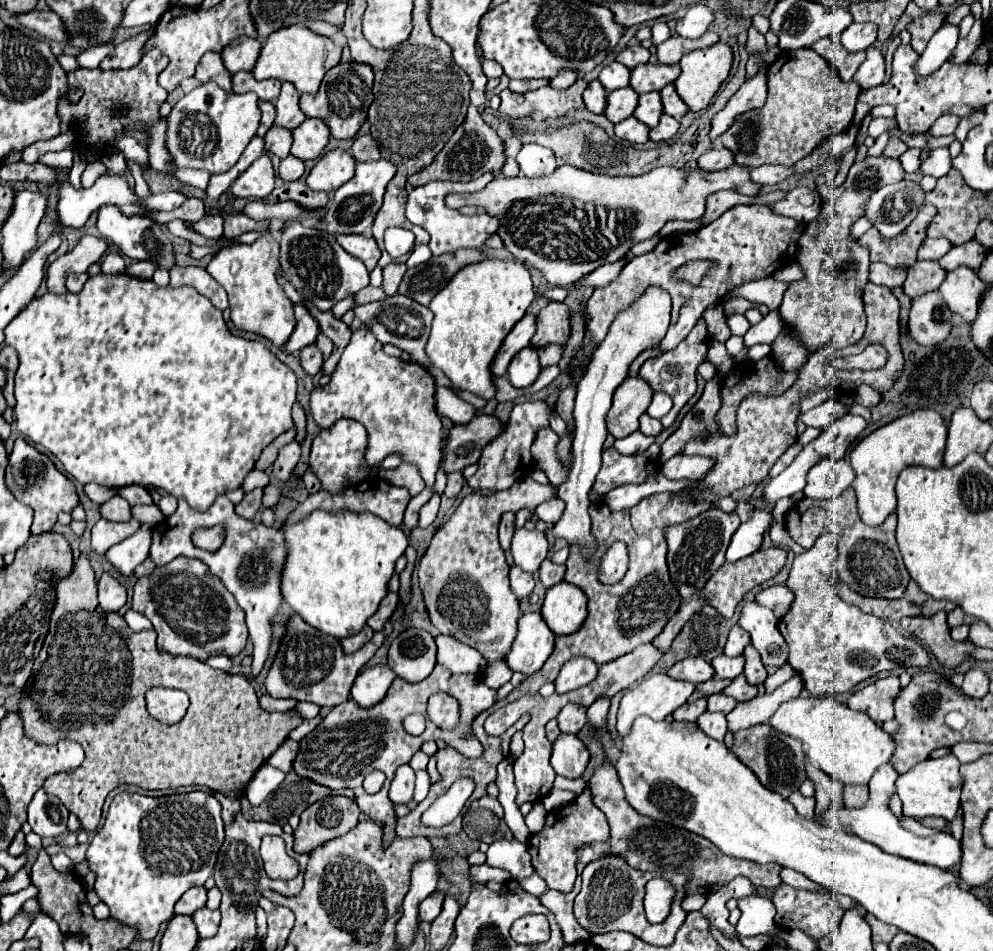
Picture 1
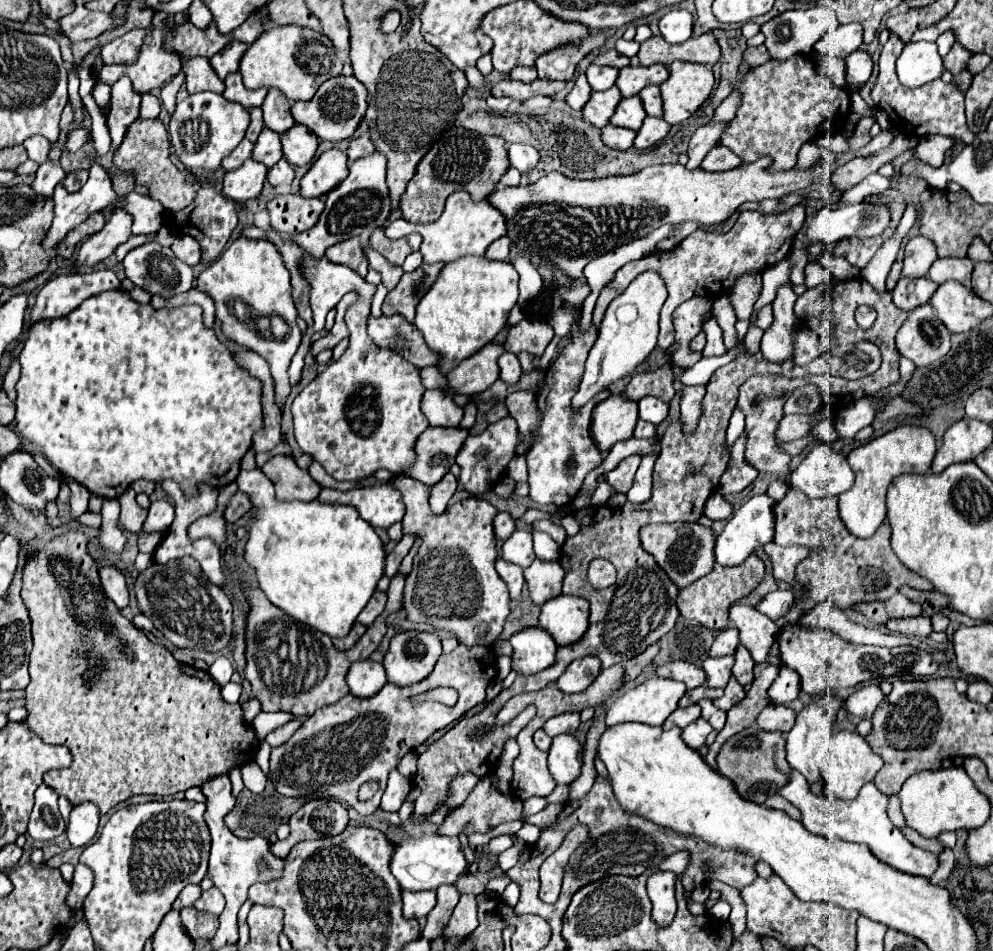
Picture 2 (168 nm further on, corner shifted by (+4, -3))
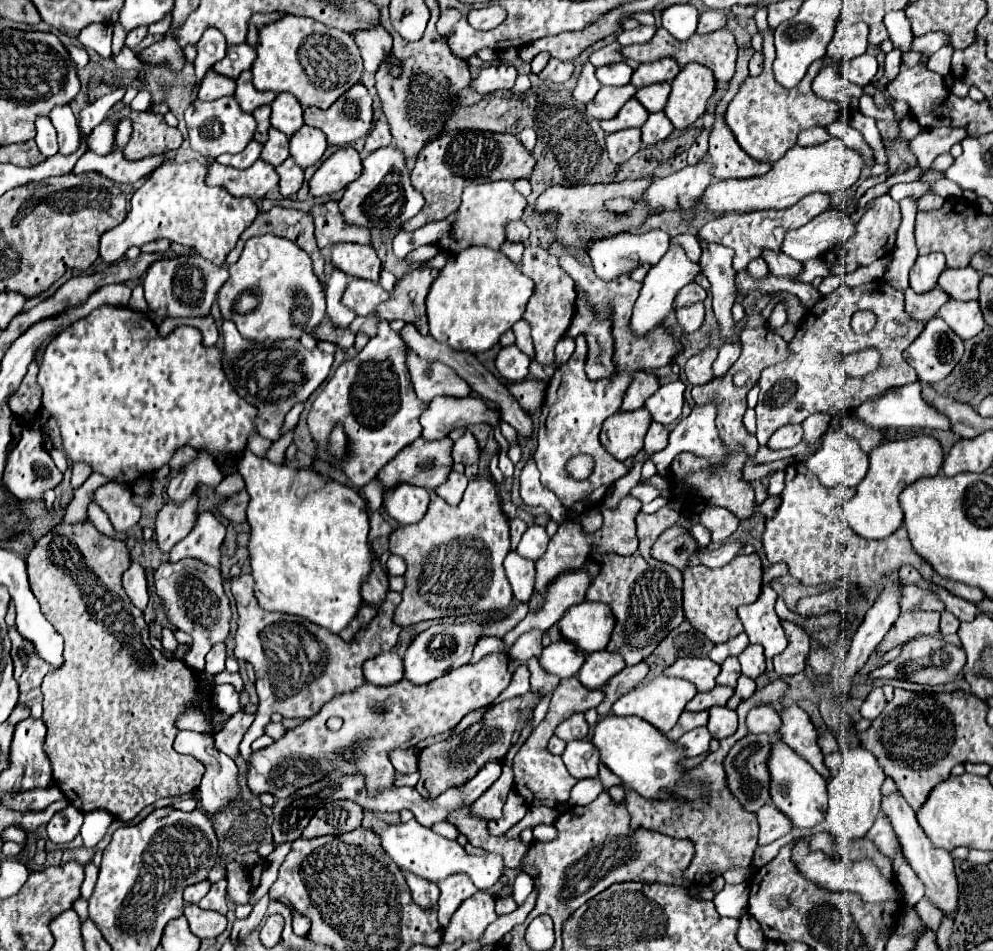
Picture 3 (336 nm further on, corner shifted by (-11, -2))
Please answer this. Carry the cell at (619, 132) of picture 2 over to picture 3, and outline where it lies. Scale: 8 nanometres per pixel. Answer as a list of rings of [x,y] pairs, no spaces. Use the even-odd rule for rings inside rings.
[[[629,128],[607,136],[607,152],[615,164],[627,162],[641,148],[641,130]]]

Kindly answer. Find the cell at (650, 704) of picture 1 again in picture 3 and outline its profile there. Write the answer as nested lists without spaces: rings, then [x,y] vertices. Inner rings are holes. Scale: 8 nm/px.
[[[657,676],[649,684],[637,686],[629,694],[621,696],[613,704],[613,714],[617,714],[617,716],[639,716],[639,718],[647,720],[649,724],[653,724],[657,730],[669,732],[675,726],[675,722],[679,720],[685,704],[695,694],[697,694],[697,688],[689,680],[679,680],[679,678],[669,678],[669,676]]]

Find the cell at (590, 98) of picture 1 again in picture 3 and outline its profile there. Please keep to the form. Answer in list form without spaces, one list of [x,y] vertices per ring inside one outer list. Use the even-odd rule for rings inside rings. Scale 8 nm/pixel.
[[[587,62],[583,66],[581,76],[579,76],[577,88],[573,90],[573,96],[575,96],[575,100],[587,104],[587,102],[591,102],[591,98],[595,98],[595,94],[599,92],[599,88],[601,88],[601,84],[595,78],[595,66],[591,66],[591,62]]]

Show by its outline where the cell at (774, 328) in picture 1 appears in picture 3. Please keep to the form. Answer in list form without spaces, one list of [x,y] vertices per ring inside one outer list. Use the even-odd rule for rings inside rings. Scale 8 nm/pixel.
[[[681,380],[671,382],[671,384],[663,384],[653,396],[647,398],[645,408],[651,412],[655,422],[667,426],[681,416],[683,402],[685,402],[683,392],[685,392],[685,384]]]

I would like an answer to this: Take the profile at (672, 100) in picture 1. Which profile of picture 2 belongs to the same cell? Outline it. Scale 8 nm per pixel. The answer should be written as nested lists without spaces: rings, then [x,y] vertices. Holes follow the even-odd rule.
[[[648,85],[638,95],[642,99],[646,115],[662,117],[662,97],[660,97],[660,87],[658,85]]]

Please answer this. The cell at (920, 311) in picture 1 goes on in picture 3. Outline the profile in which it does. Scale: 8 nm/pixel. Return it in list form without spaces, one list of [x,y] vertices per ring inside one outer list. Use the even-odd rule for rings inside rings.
[[[935,316],[925,324],[919,338],[903,352],[905,360],[917,370],[921,382],[933,384],[943,380],[963,356],[963,340]]]

